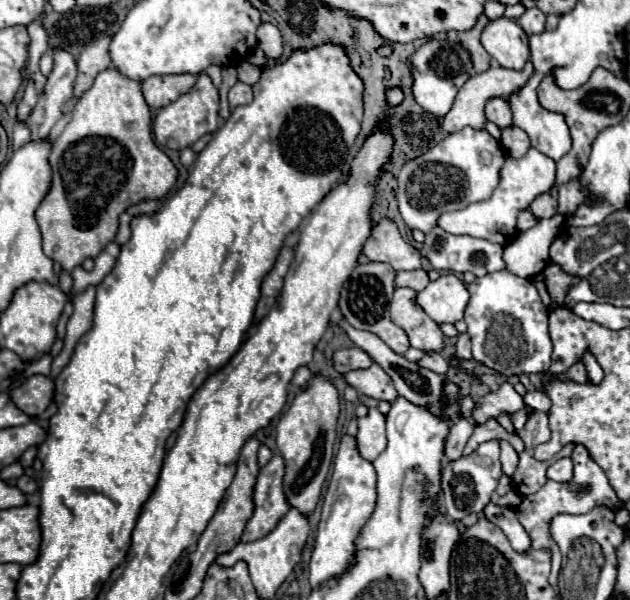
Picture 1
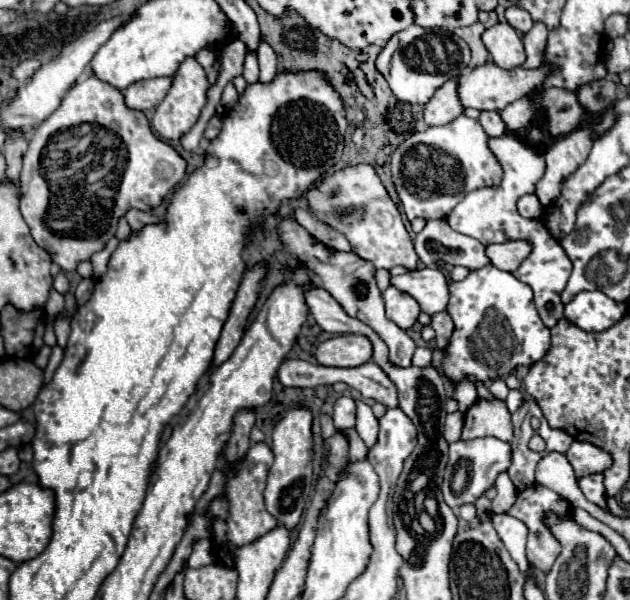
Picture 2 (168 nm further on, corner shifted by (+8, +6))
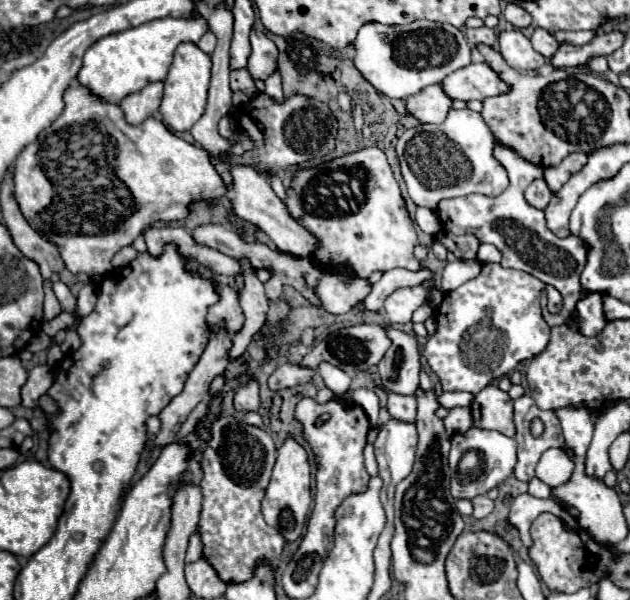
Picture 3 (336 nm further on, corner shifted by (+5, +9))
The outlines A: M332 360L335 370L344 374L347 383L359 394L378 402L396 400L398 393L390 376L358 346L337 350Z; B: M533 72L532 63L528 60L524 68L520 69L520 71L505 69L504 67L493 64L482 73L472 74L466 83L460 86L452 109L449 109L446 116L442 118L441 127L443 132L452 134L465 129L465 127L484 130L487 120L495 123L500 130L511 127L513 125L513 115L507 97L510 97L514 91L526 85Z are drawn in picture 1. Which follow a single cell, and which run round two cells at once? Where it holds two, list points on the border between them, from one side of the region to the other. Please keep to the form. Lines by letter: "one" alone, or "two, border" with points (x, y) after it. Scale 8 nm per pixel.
A: two, border (372, 361), (365, 368), (348, 371), (344, 374)
B: two, border (506, 98), (495, 96), (484, 106), (486, 120)

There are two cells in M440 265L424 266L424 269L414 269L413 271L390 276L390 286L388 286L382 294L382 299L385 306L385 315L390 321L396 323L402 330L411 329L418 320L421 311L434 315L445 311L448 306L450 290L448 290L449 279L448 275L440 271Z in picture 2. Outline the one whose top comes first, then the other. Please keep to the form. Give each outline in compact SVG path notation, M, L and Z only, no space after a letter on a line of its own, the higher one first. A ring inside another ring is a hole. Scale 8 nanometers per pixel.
M440 265L424 266L424 269L390 276L390 286L394 286L416 299L420 310L428 315L445 311L448 306L450 290L448 275L440 271Z
M388 286L381 294L386 317L402 330L411 329L421 313L416 299L394 286Z

